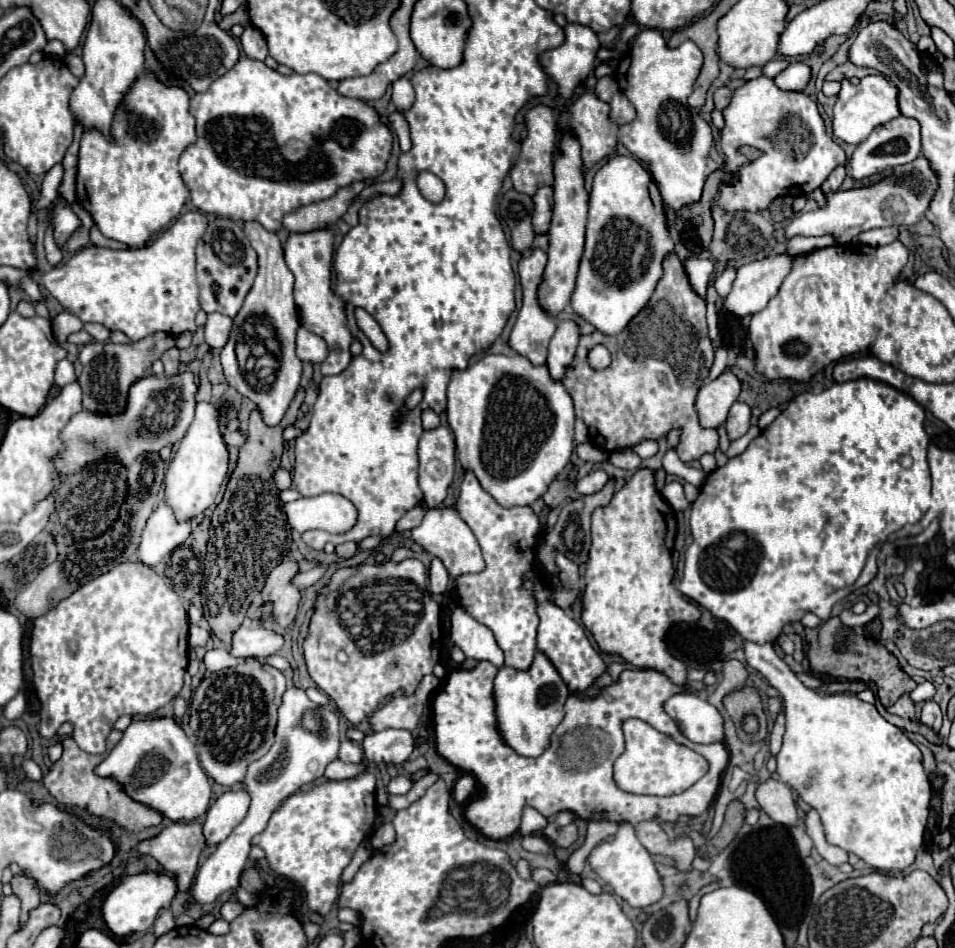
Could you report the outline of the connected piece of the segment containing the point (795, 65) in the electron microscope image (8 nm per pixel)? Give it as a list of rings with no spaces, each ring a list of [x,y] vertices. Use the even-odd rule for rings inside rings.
[[[793,61],[793,63],[789,63],[787,69],[783,69],[775,77],[775,85],[779,85],[779,89],[787,89],[787,91],[803,91],[809,77],[811,77],[811,69],[801,61]]]

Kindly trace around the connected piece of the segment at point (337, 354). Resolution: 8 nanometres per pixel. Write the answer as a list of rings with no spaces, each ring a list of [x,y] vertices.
[[[321,227],[307,233],[291,233],[285,241],[285,263],[295,275],[295,305],[299,311],[301,325],[315,335],[321,335],[329,345],[329,357],[321,363],[322,375],[337,375],[351,363],[349,345],[353,341],[345,327],[343,303],[333,295],[331,289],[331,263],[333,263],[333,229]]]

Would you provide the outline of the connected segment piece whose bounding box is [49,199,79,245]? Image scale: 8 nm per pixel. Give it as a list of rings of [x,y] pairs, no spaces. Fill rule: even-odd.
[[[59,199],[59,205],[55,207],[55,211],[51,213],[51,219],[53,223],[53,229],[55,229],[55,241],[57,245],[63,245],[67,241],[67,237],[79,227],[79,219],[77,215],[71,211],[69,203]]]

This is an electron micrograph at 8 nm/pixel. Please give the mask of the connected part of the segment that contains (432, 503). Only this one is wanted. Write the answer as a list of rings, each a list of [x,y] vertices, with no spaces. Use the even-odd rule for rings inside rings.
[[[449,427],[425,431],[419,439],[419,485],[427,507],[439,507],[455,471],[455,439]]]

